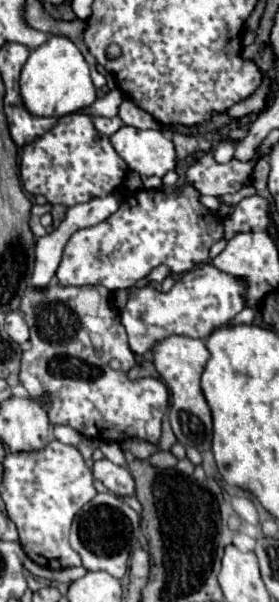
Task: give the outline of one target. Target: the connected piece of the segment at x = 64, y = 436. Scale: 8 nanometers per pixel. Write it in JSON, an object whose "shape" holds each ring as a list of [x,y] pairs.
{"shape":[[[54,425],[54,427],[52,427],[52,433],[54,433],[54,437],[56,437],[58,441],[62,441],[62,443],[66,443],[66,445],[78,445],[80,439],[82,439],[82,435],[76,433],[76,429],[66,427],[66,425]]]}

